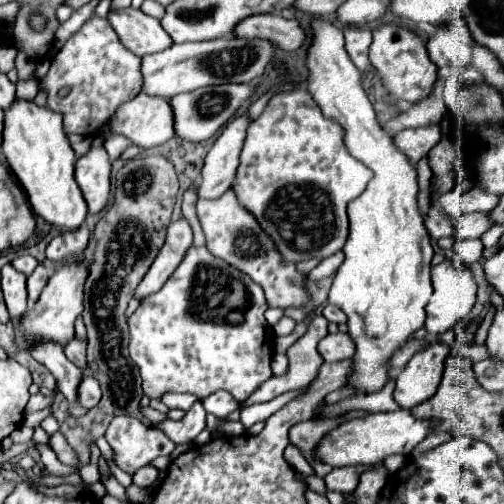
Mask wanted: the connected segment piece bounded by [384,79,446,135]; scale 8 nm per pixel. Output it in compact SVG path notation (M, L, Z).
M438 79L434 87L436 87L436 89L434 89L434 93L432 93L428 99L424 99L424 101L412 105L408 111L404 111L404 113L400 113L396 119L388 121L388 123L384 125L384 129L392 135L392 133L402 131L402 129L408 129L408 127L438 125L438 123L442 121L442 117L444 117L444 111L446 111L444 101L442 101L442 97L440 97L440 91L442 91L444 85L442 85L442 81Z

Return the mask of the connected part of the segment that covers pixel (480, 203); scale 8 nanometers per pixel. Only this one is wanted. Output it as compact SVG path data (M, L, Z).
M480 185L470 187L470 191L464 195L464 211L490 211L494 209L494 205L498 205L498 195L486 193Z

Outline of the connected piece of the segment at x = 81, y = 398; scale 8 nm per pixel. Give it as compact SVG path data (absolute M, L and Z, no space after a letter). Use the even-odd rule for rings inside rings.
M86 375L78 387L78 403L86 409L92 409L98 405L102 397L102 391L100 391L100 385L98 385L98 379Z

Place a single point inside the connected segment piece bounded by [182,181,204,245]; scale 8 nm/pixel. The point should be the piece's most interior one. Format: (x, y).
(188, 201)

